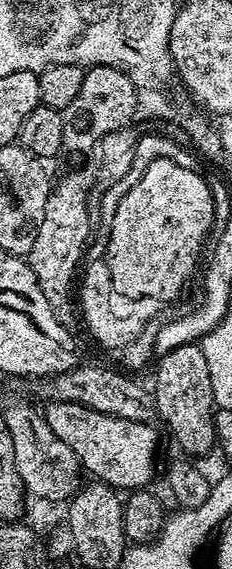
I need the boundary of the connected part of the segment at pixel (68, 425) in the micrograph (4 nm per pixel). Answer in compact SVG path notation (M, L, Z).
M49 402L46 407L43 413L52 432L75 452L82 467L88 473L90 470L94 479L121 492L132 492L150 485L153 469L157 466L157 434L150 423L123 420L95 412L83 404Z

